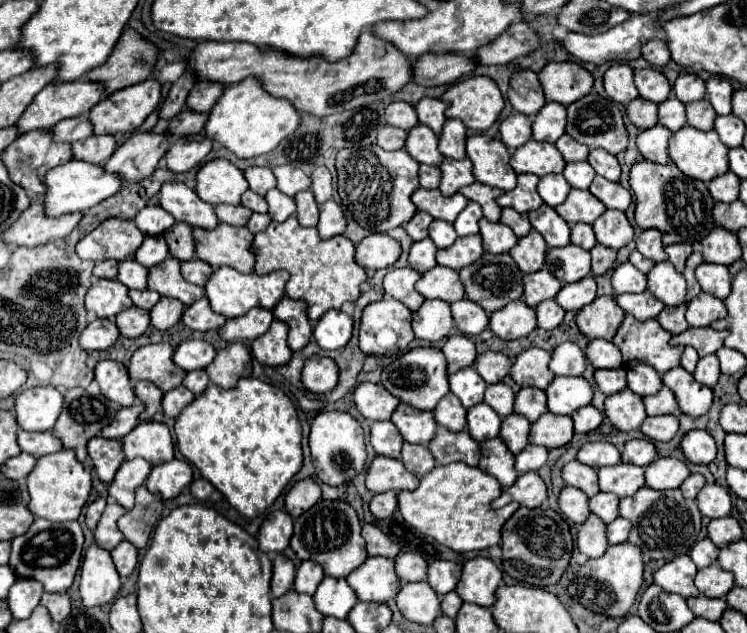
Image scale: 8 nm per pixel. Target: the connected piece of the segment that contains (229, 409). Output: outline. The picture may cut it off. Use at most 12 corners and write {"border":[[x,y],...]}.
{"border":[[256,378],[178,414],[180,454],[246,518],[302,466],[292,400]]}

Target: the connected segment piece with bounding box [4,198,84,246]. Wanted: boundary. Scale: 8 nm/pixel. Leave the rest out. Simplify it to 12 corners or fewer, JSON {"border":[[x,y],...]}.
{"border":[[36,198],[4,232],[12,246],[68,236],[84,212],[48,216]]}

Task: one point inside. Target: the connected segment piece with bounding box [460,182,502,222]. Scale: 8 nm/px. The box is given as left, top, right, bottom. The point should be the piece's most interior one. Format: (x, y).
(486, 196)

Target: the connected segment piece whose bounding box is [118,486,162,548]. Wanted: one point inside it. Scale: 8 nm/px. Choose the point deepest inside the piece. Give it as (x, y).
(137, 524)

